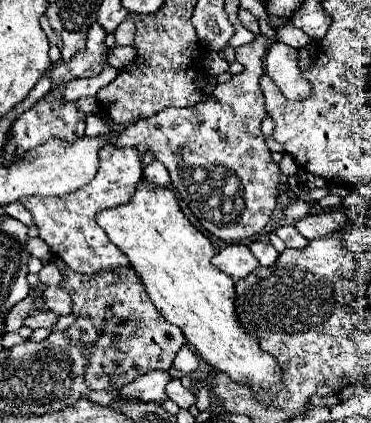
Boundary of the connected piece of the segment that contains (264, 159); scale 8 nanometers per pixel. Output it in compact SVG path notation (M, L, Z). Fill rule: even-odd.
M258 35L256 41L242 45L236 49L236 61L244 63L244 73L234 75L228 83L216 85L212 97L200 105L184 107L184 109L164 109L148 119L138 121L132 127L126 127L118 139L118 147L138 147L144 145L154 153L154 159L164 163L170 179L184 199L184 203L190 207L194 217L204 225L204 229L212 235L216 235L222 241L240 241L248 239L264 229L264 225L270 221L270 215L278 203L278 181L280 181L280 169L270 157L270 149L264 143L264 135L260 131L260 123L266 117L264 107L264 95L260 93L260 77L264 75L264 55L266 55L268 39L264 35Z

